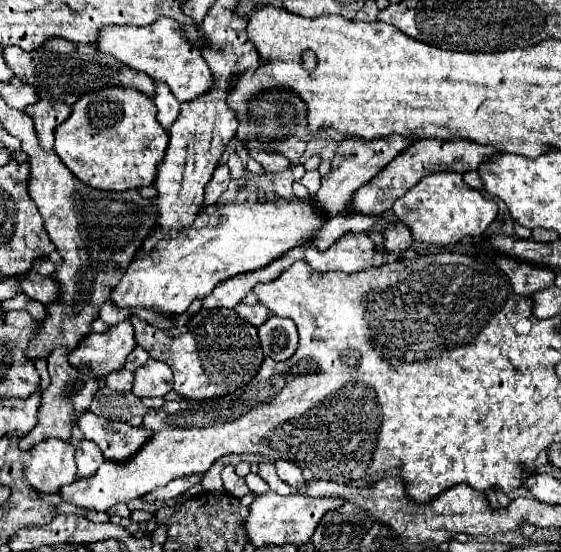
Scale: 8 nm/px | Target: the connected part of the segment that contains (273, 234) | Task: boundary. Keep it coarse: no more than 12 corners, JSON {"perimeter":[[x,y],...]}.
{"perimeter":[[310,199],[208,205],[110,299],[180,315],[308,239],[328,249],[374,215],[326,221]]}

